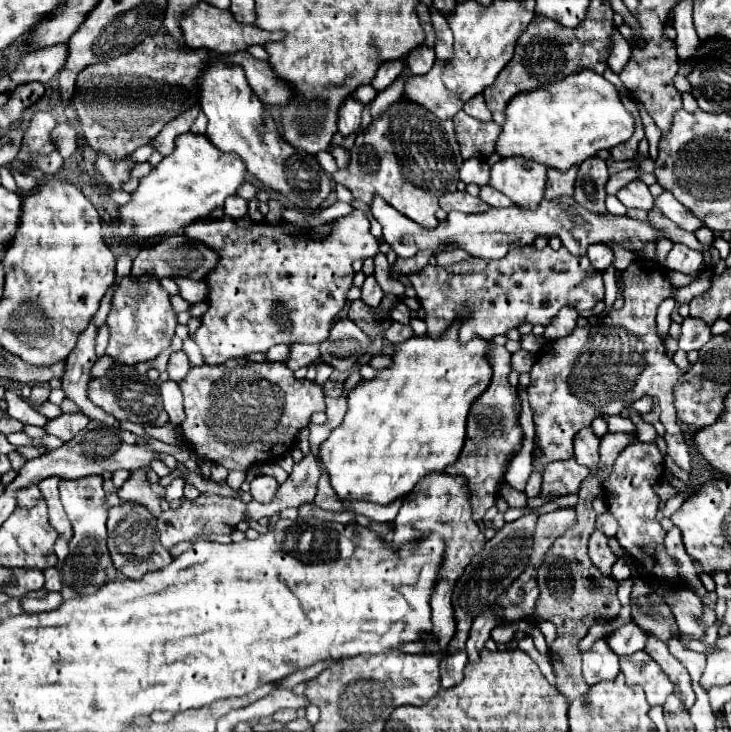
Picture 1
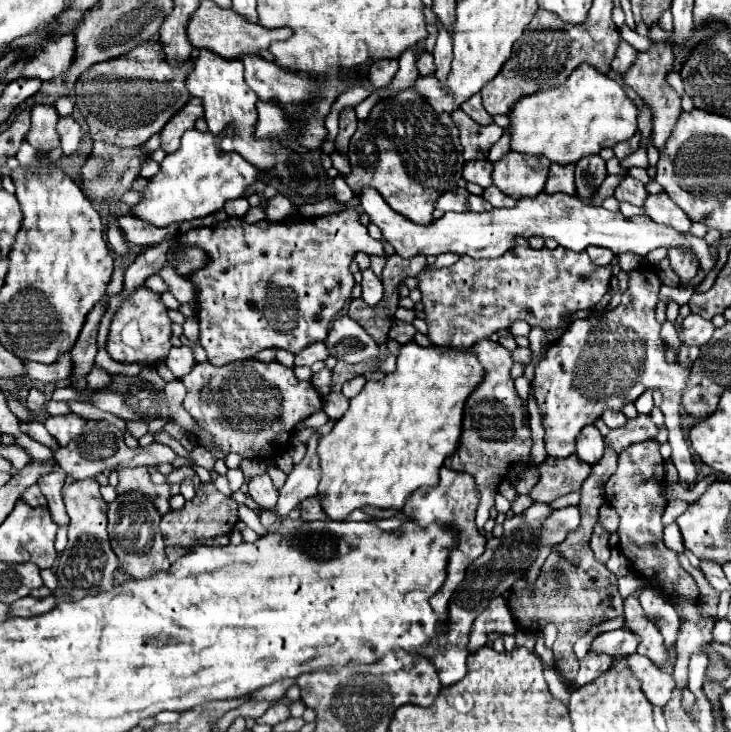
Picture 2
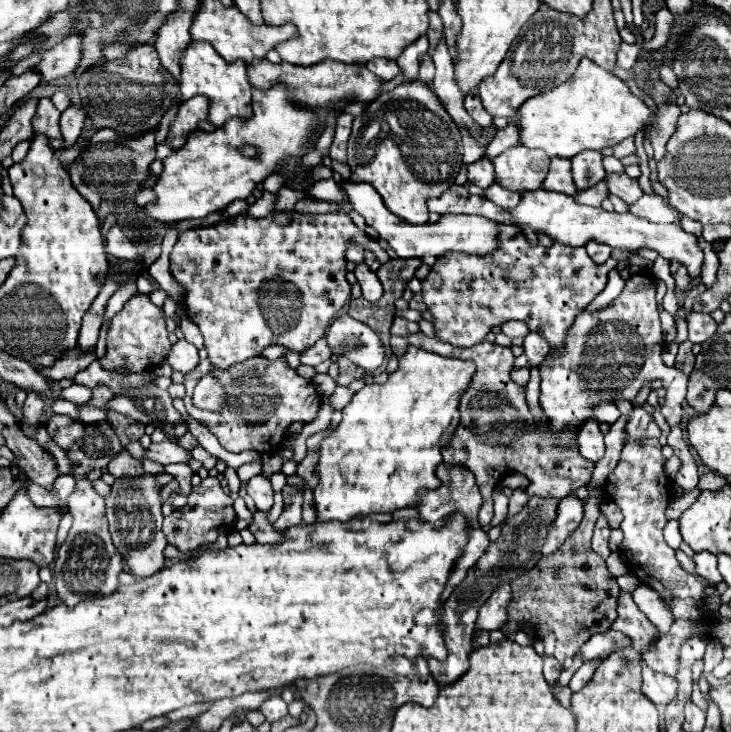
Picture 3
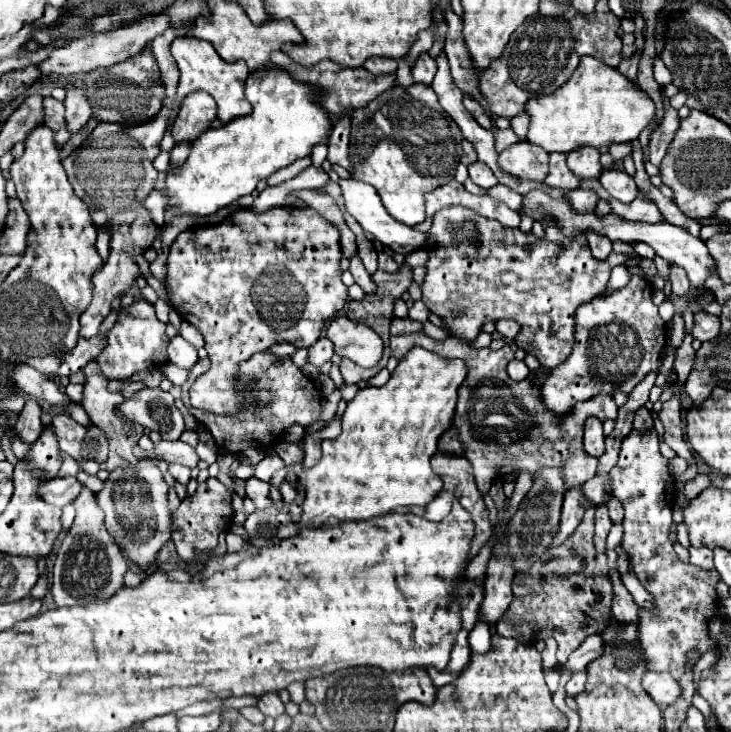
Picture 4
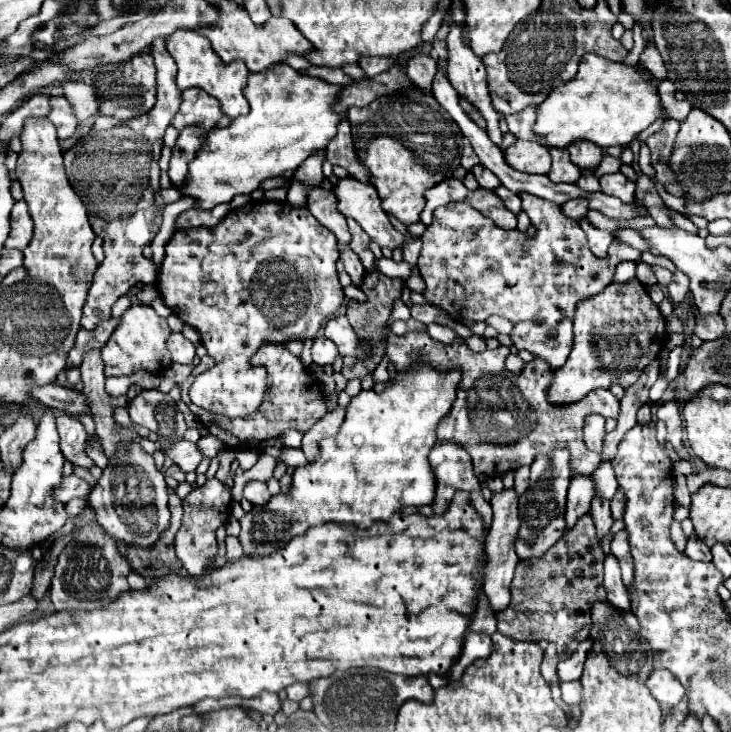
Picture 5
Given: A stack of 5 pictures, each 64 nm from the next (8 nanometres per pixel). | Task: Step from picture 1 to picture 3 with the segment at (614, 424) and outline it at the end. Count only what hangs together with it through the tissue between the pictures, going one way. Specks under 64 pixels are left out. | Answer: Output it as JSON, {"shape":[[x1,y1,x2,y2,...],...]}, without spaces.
{"shape":[[600,402,598,406,592,406,592,414,596,420,608,422,608,424,614,424,620,418,620,412,614,402]]}

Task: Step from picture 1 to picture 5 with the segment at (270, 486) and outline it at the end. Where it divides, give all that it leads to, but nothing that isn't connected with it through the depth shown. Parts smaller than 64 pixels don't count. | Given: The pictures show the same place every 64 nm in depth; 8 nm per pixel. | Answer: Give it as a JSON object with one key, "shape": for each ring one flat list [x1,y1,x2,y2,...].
{"shape":[[252,480,246,484,244,488,244,498,256,506,264,506,268,500,270,500,270,492,266,488,264,482,258,482,258,480]]}

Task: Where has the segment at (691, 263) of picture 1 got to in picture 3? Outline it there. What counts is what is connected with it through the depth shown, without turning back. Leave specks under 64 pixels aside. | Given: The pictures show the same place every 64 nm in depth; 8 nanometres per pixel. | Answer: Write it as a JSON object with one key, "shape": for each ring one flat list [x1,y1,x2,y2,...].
{"shape":[[670,262,670,268,672,268,672,276,674,276,674,280,676,280,676,290,688,292,690,276,688,276,686,268,684,268,680,262]]}

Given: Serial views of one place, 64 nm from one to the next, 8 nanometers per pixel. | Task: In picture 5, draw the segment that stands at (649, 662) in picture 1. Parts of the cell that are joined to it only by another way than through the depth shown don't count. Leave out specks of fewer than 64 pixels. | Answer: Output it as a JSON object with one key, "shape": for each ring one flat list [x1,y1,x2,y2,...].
{"shape":[[654,670,646,680,646,686,652,696,666,708,674,708,684,698,684,686,668,670]]}

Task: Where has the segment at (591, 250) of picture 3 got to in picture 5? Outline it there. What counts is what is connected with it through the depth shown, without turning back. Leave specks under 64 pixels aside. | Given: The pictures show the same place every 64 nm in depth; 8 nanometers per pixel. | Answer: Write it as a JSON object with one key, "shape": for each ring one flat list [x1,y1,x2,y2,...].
{"shape":[[582,218,578,224,580,224,580,228,586,232,586,236,588,236,588,248,592,250,592,254,594,254,594,256,598,256,598,258,604,258,604,256,606,256,606,252,608,252,610,242,614,240,612,232,592,228,592,226,588,224,588,220,586,220,586,218]]}

